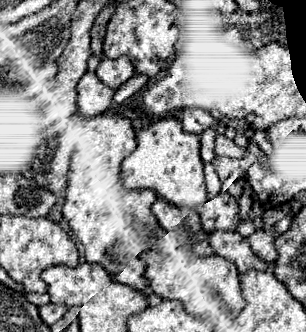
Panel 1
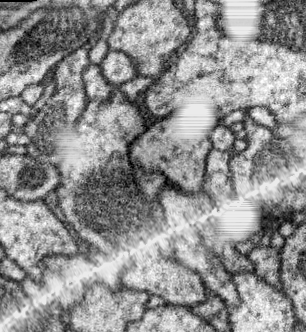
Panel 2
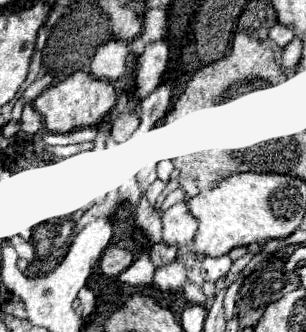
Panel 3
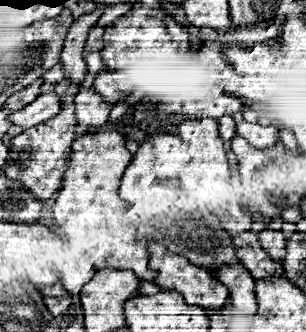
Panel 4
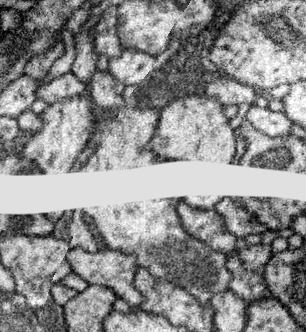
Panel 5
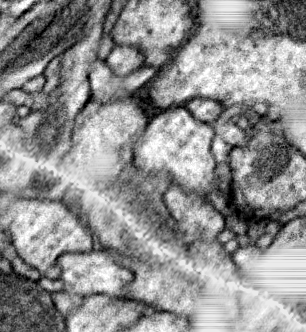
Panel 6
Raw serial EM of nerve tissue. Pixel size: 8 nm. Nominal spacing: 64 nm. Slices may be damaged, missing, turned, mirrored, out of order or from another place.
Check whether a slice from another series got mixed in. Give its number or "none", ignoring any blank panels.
3

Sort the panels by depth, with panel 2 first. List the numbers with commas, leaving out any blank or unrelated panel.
2, 6, 1, 4, 5

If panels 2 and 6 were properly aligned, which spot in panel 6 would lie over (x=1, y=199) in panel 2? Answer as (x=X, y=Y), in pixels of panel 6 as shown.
(x=16, y=199)

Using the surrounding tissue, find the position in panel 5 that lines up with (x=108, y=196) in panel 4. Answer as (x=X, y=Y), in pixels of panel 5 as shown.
(x=136, y=150)

